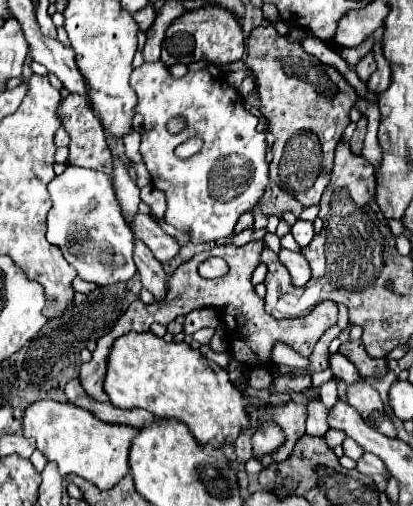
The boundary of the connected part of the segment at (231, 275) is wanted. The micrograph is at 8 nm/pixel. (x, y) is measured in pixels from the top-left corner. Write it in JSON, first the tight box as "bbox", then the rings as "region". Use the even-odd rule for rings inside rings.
{"bbox":[79,239,337,401],"region":[[[263,239],[259,241],[251,241],[247,245],[219,245],[213,247],[211,251],[199,253],[193,259],[181,263],[169,277],[169,285],[167,285],[167,297],[165,301],[153,301],[149,305],[145,305],[143,301],[133,301],[133,305],[129,305],[129,309],[123,313],[123,317],[115,323],[115,327],[97,341],[97,349],[93,351],[93,359],[89,363],[81,365],[81,373],[79,379],[85,387],[85,391],[97,399],[97,401],[109,401],[103,383],[105,383],[105,369],[107,369],[107,361],[109,361],[109,349],[113,347],[113,341],[129,331],[149,331],[151,323],[161,323],[167,325],[171,323],[175,317],[185,315],[193,309],[199,307],[215,307],[221,313],[221,321],[225,325],[227,331],[227,341],[229,341],[229,351],[233,355],[233,359],[237,359],[239,363],[253,367],[253,365],[265,365],[267,369],[273,365],[269,359],[271,347],[277,341],[285,341],[289,343],[299,355],[309,357],[315,349],[315,343],[319,341],[319,337],[325,333],[325,329],[329,329],[331,325],[337,323],[337,303],[333,301],[323,301],[319,303],[309,315],[305,317],[293,317],[293,319],[275,319],[269,313],[265,313],[265,301],[255,293],[253,285],[251,285],[251,273],[253,269],[261,263],[259,255],[263,249]],[[209,257],[223,257],[229,263],[229,273],[219,277],[219,279],[203,279],[197,273],[197,267],[201,261],[209,259]]]}

